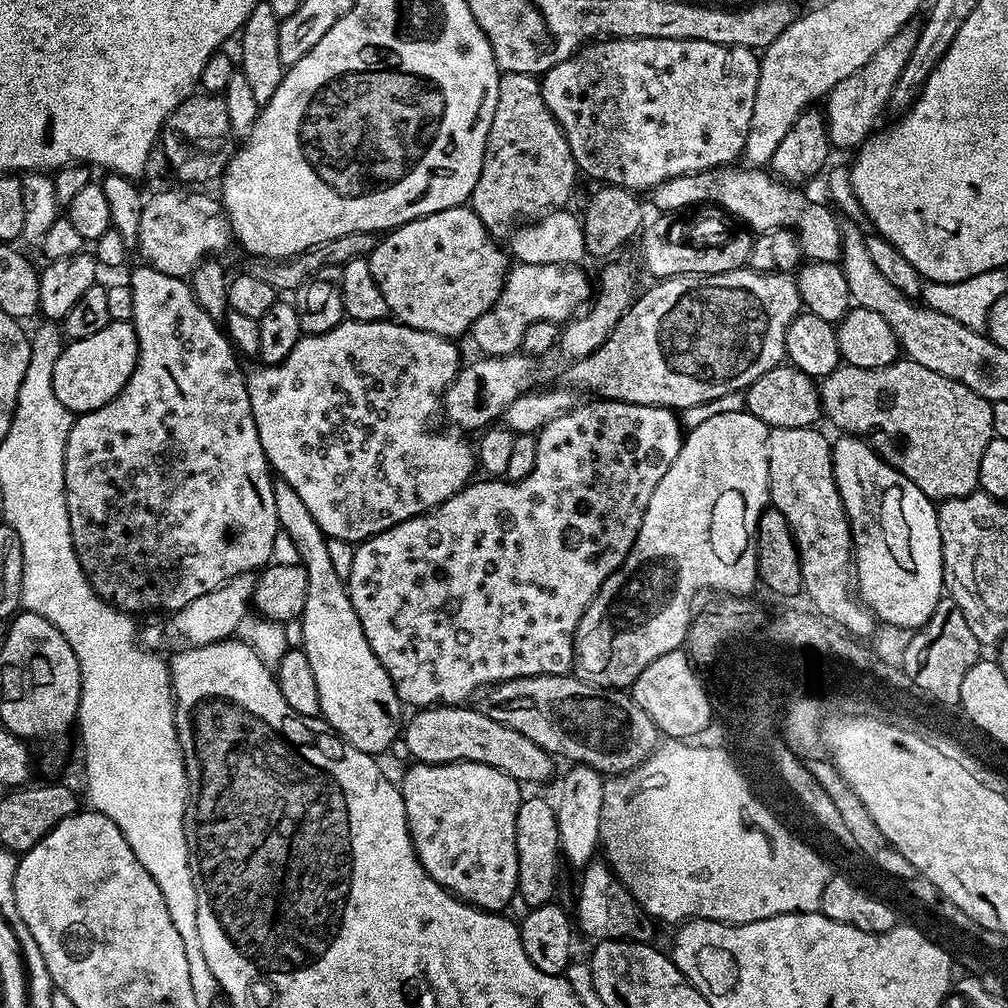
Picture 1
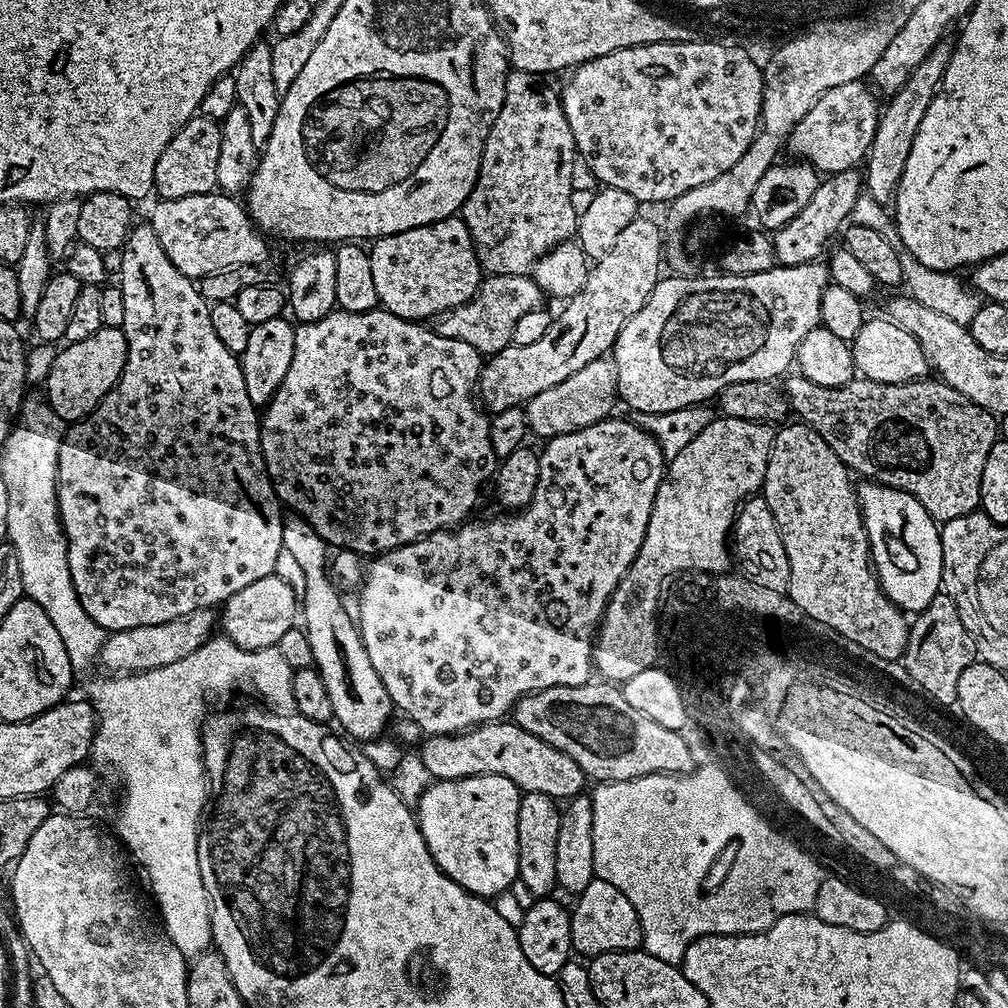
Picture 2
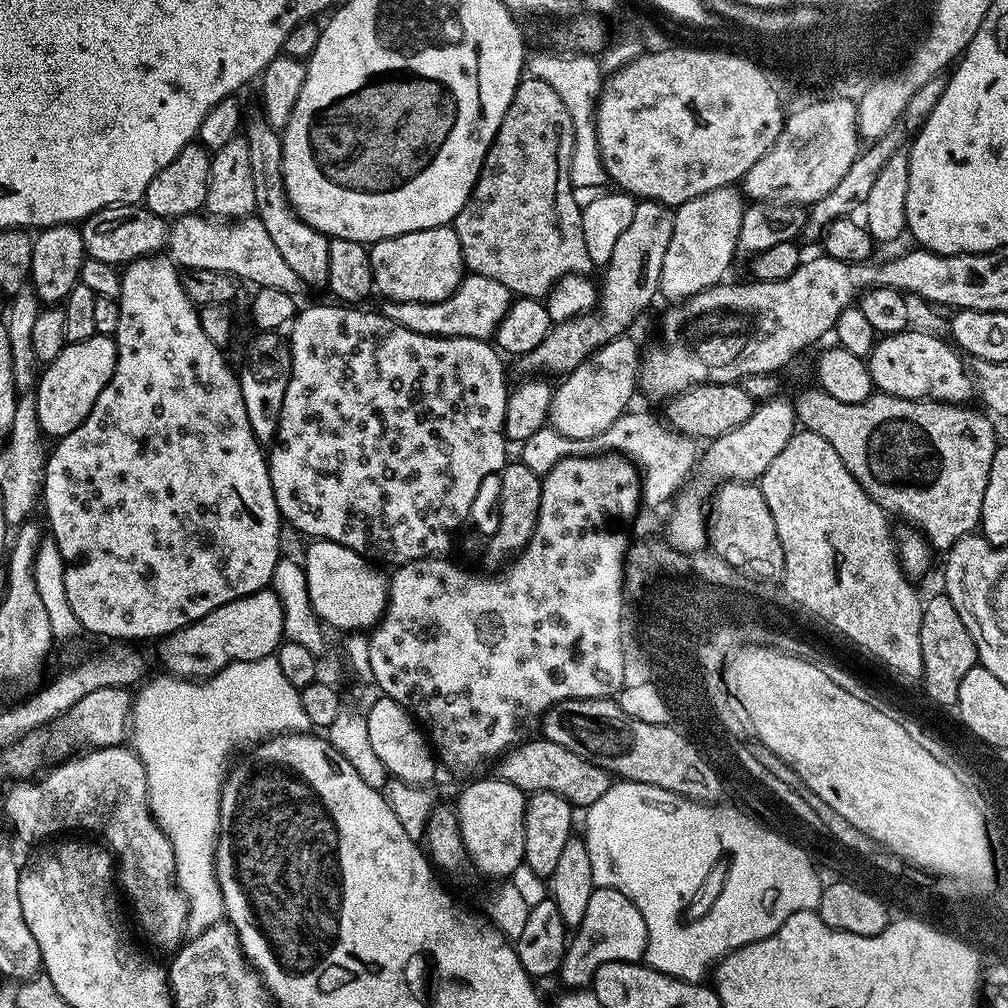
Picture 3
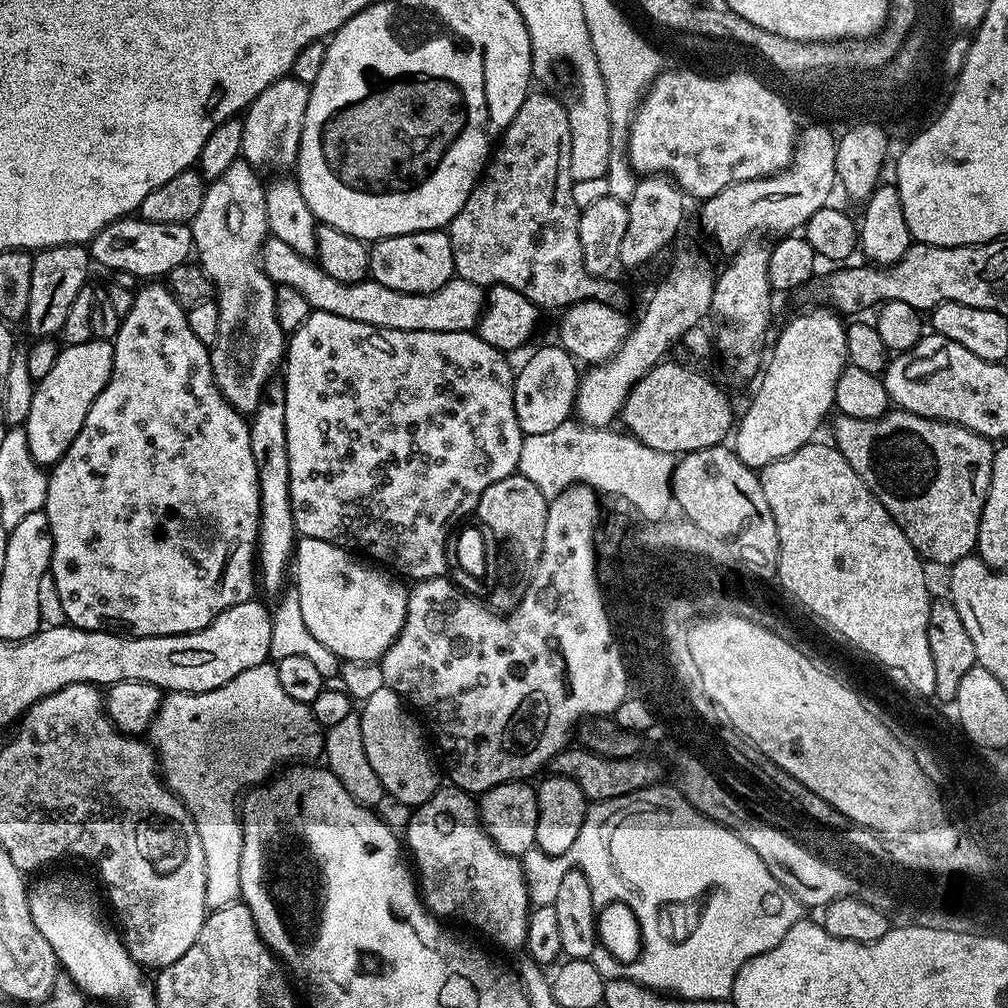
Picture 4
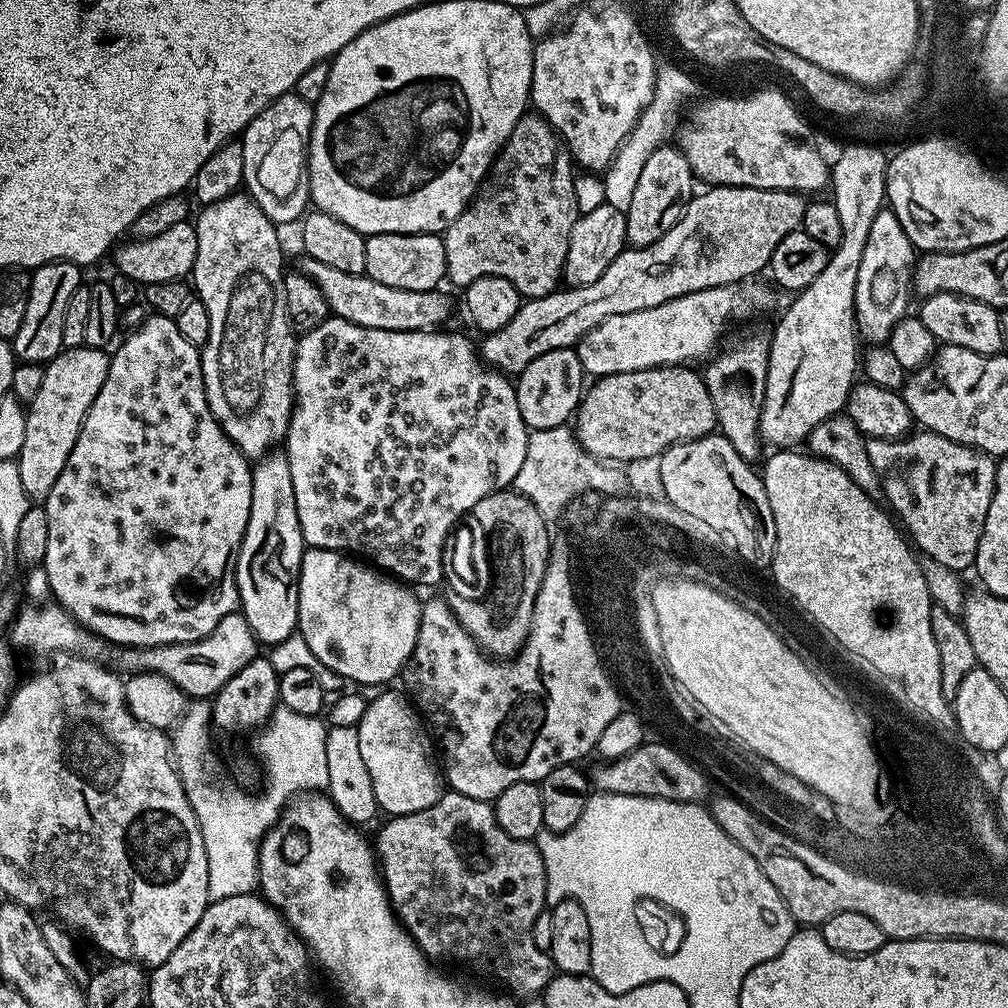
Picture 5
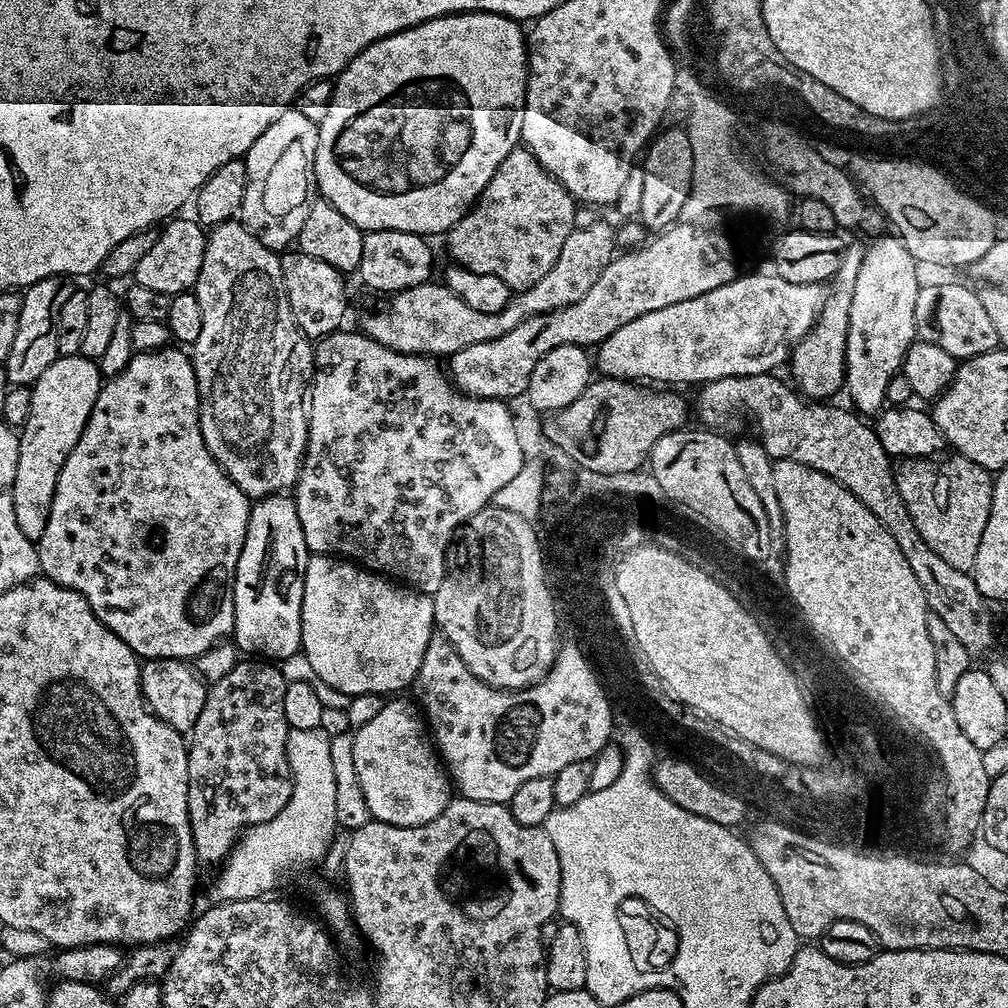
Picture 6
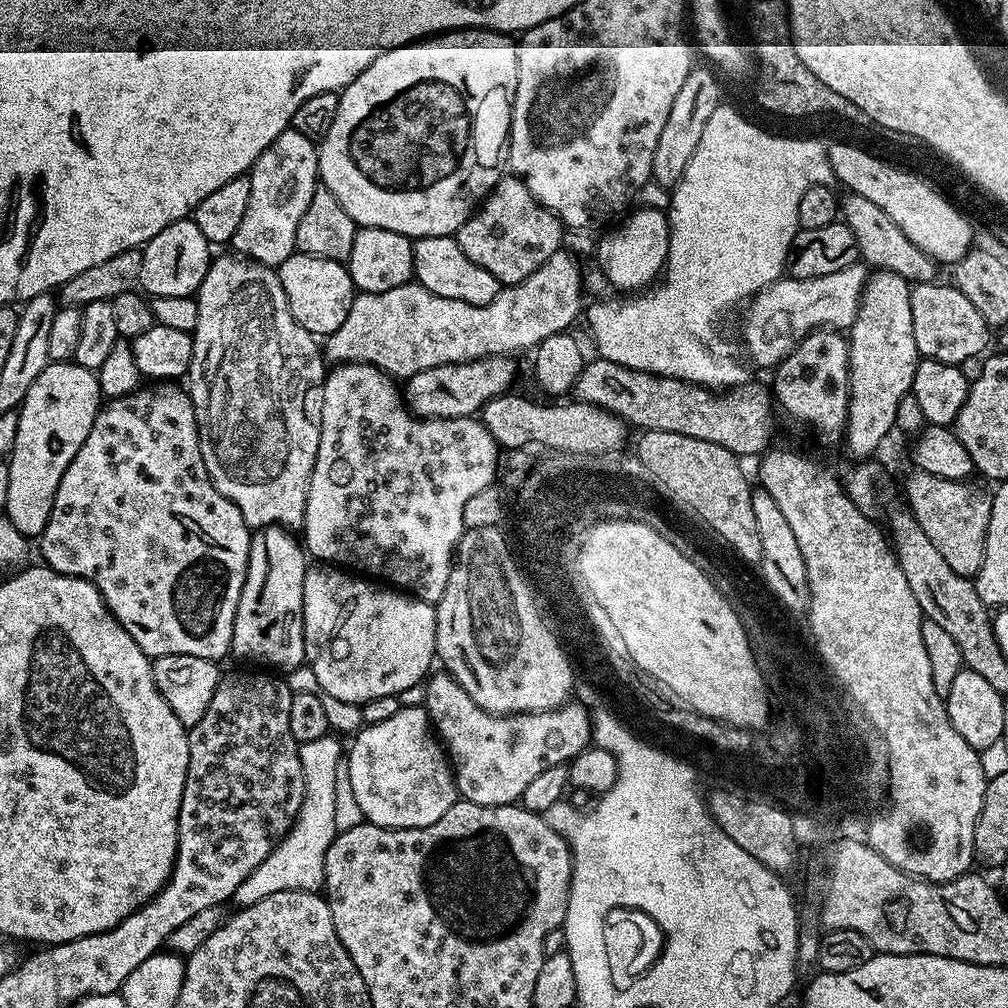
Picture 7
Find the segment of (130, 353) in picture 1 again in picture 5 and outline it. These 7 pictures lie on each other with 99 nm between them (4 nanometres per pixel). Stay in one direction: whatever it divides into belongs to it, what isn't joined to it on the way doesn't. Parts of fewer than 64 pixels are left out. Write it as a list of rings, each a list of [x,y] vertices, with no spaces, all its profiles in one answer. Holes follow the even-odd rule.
[[[64,348],[52,360],[47,362],[42,378],[42,387],[34,402],[27,405],[26,439],[18,457],[23,489],[32,502],[43,502],[48,499],[74,442],[84,425],[86,414],[106,382],[109,353],[103,348]]]

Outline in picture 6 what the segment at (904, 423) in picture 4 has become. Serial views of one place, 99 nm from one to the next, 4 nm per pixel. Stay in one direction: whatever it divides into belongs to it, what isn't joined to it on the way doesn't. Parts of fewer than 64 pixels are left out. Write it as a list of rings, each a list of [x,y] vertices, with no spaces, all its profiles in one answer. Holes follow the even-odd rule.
[[[959,454],[951,455],[945,460],[901,459],[894,468],[896,485],[926,546],[950,562],[954,570],[971,573],[974,558],[978,558],[978,546],[982,543],[982,530],[986,530],[990,518],[994,476],[987,468],[978,466],[978,462],[970,462]]]

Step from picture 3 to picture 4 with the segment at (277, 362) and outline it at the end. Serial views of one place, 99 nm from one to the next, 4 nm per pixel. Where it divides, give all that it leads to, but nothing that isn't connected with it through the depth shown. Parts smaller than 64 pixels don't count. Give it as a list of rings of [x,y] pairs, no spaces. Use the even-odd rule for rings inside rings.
[[[273,378],[268,381],[259,406],[251,413],[248,433],[250,454],[254,454],[254,466],[258,470],[260,487],[259,551],[280,552],[283,548],[291,549],[298,533],[296,523],[292,520],[290,506],[290,460],[286,450],[286,398],[283,383],[279,379]]]

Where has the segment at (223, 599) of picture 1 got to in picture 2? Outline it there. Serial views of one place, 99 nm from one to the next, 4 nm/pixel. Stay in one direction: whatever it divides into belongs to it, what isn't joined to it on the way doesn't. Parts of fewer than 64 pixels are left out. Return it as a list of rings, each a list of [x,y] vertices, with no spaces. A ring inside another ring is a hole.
[[[211,607],[194,610],[188,616],[180,616],[158,626],[134,626],[134,630],[107,633],[98,657],[99,667],[104,667],[103,671],[108,674],[131,674],[158,670],[158,666],[170,666],[170,662],[189,657],[194,650],[198,650],[199,646],[211,639],[217,622],[217,613]]]

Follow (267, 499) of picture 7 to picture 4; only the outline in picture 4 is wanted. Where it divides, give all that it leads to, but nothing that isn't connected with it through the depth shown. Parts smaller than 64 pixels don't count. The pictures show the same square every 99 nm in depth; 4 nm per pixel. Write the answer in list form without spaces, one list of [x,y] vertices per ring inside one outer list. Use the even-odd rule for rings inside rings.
[[[243,158],[230,162],[223,174],[205,187],[202,207],[190,221],[194,252],[197,257],[200,255],[198,263],[210,278],[218,306],[218,338],[214,338],[208,354],[212,373],[226,402],[242,414],[256,411],[268,381],[277,375],[286,356],[286,334],[282,326],[278,326],[276,313],[276,285],[260,265],[260,250],[270,235],[266,222],[265,185],[262,180],[260,184],[260,176],[261,173]]]

